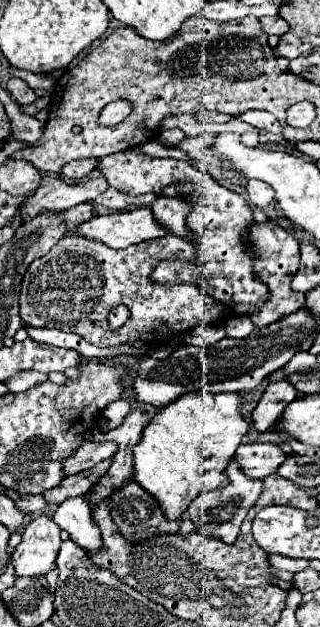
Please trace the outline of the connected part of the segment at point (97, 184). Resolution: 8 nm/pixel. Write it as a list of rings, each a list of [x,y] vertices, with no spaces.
[[[42,174],[36,194],[22,202],[22,218],[30,220],[42,210],[68,210],[82,202],[92,202],[108,188],[104,176],[88,178],[82,184],[66,184],[56,174]]]

